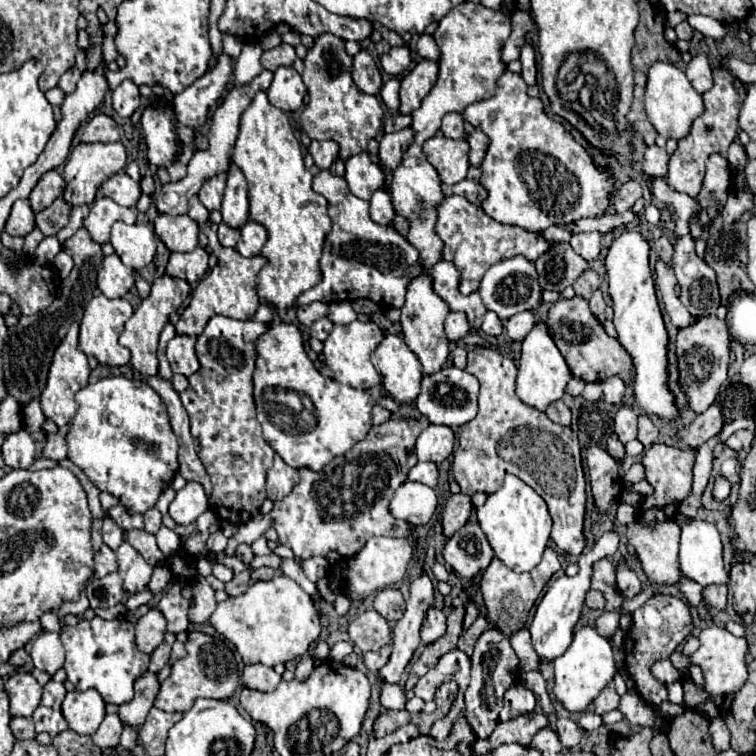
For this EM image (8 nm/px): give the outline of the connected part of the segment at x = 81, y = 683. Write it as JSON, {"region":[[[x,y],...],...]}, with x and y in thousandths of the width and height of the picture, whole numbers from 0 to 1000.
{"region":[[[124,816],[122,821],[103,821],[101,827],[87,827],[79,835],[82,853],[87,858],[85,888],[90,901],[103,911],[127,911],[140,930],[164,933],[177,922],[177,901],[193,890],[198,869],[183,861],[177,848],[177,824],[167,816],[135,819]]]}

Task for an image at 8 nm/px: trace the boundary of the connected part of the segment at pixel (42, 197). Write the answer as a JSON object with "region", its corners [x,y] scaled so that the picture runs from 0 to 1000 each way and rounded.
{"region":[[[77,226],[58,229],[53,234],[53,239],[48,242],[48,247],[42,250],[40,261],[37,261],[37,269],[40,269],[42,279],[50,282],[50,279],[61,276],[71,263],[82,261],[85,247],[87,247],[87,242],[85,242],[85,237],[82,237],[82,231]]]}

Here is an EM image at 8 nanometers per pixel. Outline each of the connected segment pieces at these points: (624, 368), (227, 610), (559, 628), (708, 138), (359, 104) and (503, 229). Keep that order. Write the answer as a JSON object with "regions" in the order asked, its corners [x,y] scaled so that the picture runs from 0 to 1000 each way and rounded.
{"regions":[[[[770,393],[738,396],[728,406],[722,427],[733,446],[733,454],[738,456],[741,467],[746,470],[759,499],[765,499],[770,504],[799,504],[804,499],[817,496],[828,509],[836,505],[836,472],[828,467],[828,462],[823,462],[823,456],[812,446],[807,446],[799,438],[794,425],[783,417],[775,396],[770,396]]],[[[370,761],[360,769],[341,769],[315,790],[302,790],[288,798],[278,813],[280,829],[307,848],[320,866],[323,880],[347,877],[362,882],[368,877],[399,869],[410,851],[423,843],[423,819],[410,787],[405,787],[394,771]]],[[[815,700],[799,705],[788,721],[770,731],[767,739],[765,739],[765,750],[767,755],[759,761],[759,763],[751,763],[751,761],[743,761],[738,763],[722,782],[722,787],[717,790],[709,811],[706,811],[706,819],[704,819],[704,827],[701,827],[701,837],[704,837],[704,853],[709,858],[709,864],[714,869],[720,869],[722,874],[733,874],[735,869],[741,869],[751,856],[754,856],[754,848],[757,848],[757,835],[759,835],[759,827],[765,824],[767,819],[767,811],[770,811],[770,800],[772,800],[772,787],[775,782],[780,779],[780,763],[783,763],[783,747],[791,745],[794,739],[799,737],[807,737],[817,729],[817,718],[820,718],[820,708]]],[[[944,91],[944,115],[929,126],[934,147],[931,147],[931,152],[926,152],[918,160],[913,179],[907,184],[897,187],[897,197],[889,202],[886,216],[884,216],[884,245],[892,253],[907,255],[913,261],[923,258],[923,253],[929,247],[929,234],[934,226],[934,221],[931,221],[934,210],[939,208],[939,202],[960,205],[963,192],[971,187],[971,181],[976,176],[976,147],[981,142],[984,128],[987,128],[987,118],[974,102],[968,102],[958,91]]],[[[423,44],[402,75],[402,112],[407,115],[407,136],[399,144],[397,165],[410,184],[439,184],[450,194],[450,208],[458,213],[466,205],[481,202],[487,187],[495,184],[505,168],[505,136],[497,126],[479,123],[463,99],[466,73],[458,70],[455,52],[439,44]]],[[[606,258],[590,261],[579,274],[577,308],[587,319],[587,343],[601,345],[601,351],[606,351],[606,358],[611,361],[608,382],[614,390],[627,388],[632,382],[635,369],[643,361],[643,356],[648,356],[648,351],[664,343],[675,343],[680,337],[693,337],[696,343],[709,345],[728,327],[735,324],[735,321],[725,321],[714,308],[704,308],[683,298],[664,298],[648,290],[635,274],[622,271],[614,261]]]]}

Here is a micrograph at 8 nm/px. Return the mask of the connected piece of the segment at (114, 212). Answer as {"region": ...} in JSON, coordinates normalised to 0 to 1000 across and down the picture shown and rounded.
{"region":[[[132,261],[124,266],[119,284],[111,292],[111,300],[119,306],[124,319],[140,321],[146,313],[146,300],[151,292],[180,295],[183,282],[175,274],[161,274],[161,271],[151,269],[146,261]]]}

